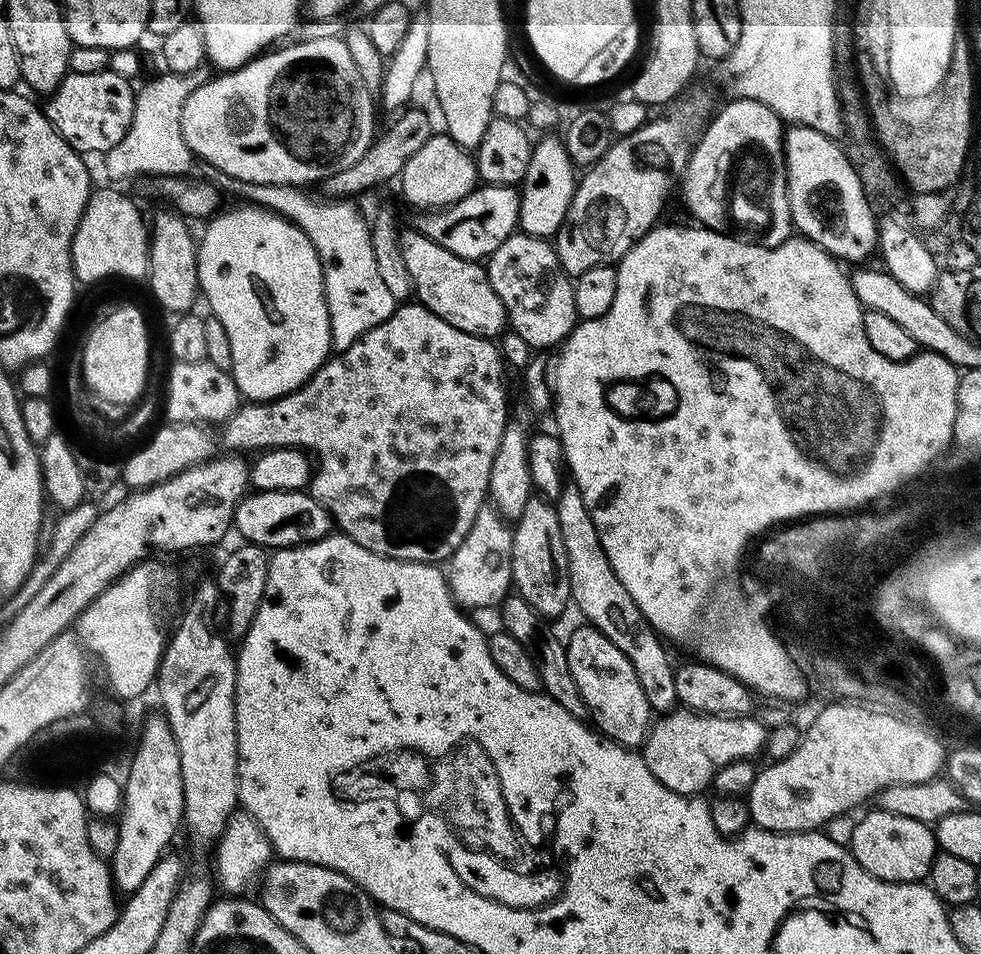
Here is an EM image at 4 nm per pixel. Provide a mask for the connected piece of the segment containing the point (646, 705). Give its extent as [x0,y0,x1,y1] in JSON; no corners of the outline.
[566,626,654,749]

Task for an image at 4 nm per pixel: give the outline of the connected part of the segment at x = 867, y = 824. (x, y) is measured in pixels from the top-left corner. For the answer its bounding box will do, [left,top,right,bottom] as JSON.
[850,810,937,884]

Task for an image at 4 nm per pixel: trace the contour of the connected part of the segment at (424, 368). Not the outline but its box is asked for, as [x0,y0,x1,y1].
[219,302,510,564]

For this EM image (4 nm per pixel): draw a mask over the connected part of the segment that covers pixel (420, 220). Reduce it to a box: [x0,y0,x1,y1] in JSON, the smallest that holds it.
[414,184,520,261]

